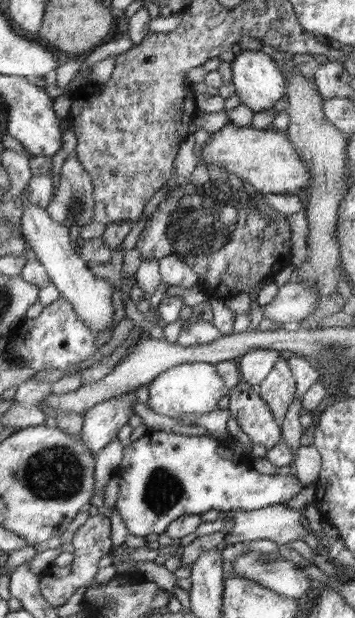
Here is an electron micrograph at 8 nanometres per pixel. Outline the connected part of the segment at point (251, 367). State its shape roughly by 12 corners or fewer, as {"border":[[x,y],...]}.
{"border":[[253,349],[239,358],[242,380],[257,387],[283,352]]}

